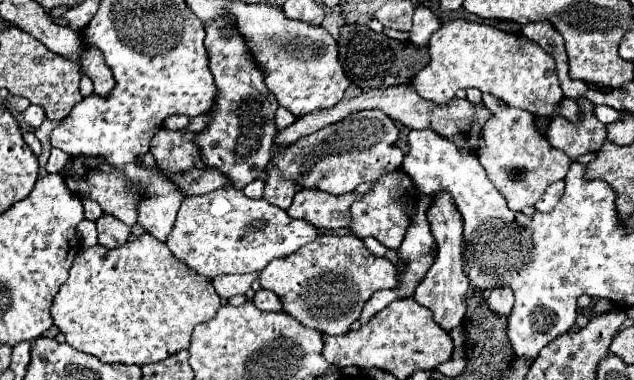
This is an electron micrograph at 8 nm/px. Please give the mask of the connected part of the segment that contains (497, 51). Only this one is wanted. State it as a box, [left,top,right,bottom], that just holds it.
[413,18,565,116]

